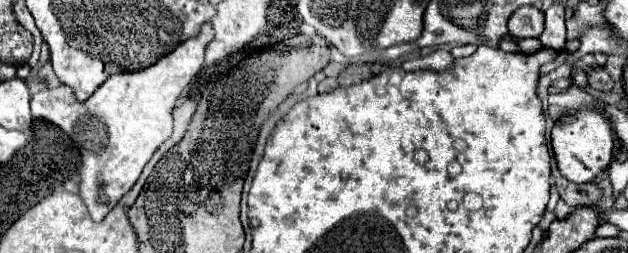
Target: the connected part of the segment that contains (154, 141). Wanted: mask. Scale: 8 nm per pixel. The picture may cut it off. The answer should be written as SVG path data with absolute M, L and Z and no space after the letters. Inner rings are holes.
M204 23L200 29L200 35L194 39L184 41L182 45L178 45L172 53L168 53L166 57L162 57L158 63L142 69L142 71L134 71L134 73L116 73L112 77L108 77L108 81L102 83L100 89L96 89L96 93L86 99L84 103L80 103L72 89L66 85L60 85L56 89L46 89L40 91L31 98L30 108L32 115L38 119L46 119L54 125L58 125L78 147L82 156L82 165L80 165L80 197L86 203L92 221L102 221L102 217L108 215L108 211L112 209L112 205L116 205L126 193L128 189L132 189L136 175L142 173L144 165L150 161L150 157L154 155L154 151L170 137L172 133L172 109L176 99L180 97L182 89L196 77L196 73L200 71L202 63L204 63L204 49L208 47L208 43L214 39L214 29L210 23ZM152 111L152 119L148 119L148 123L138 125L138 113L140 117L144 117L142 113L150 113Z

